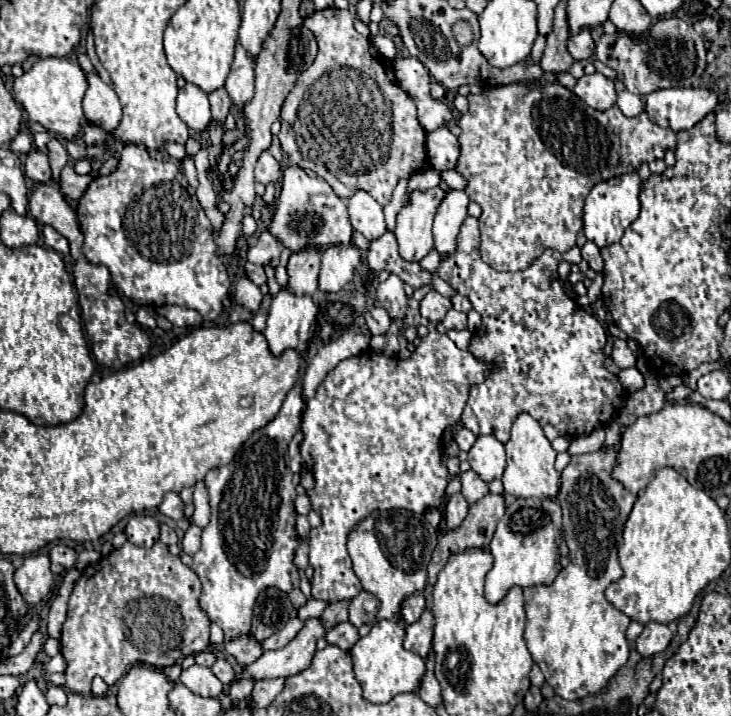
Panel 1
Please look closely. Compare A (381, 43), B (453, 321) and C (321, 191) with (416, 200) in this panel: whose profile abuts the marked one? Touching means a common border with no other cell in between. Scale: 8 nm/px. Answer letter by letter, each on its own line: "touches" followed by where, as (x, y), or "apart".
A: apart
B: apart
C: apart

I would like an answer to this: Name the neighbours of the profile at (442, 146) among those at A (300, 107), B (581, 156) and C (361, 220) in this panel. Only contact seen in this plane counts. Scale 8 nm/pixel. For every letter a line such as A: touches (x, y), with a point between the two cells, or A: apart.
A: touches (425, 150)
B: touches (459, 153)
C: apart

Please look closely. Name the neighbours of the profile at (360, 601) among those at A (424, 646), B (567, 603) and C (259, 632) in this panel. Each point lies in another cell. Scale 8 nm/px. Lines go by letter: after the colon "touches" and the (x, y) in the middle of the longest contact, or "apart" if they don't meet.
A: apart
B: apart
C: apart

